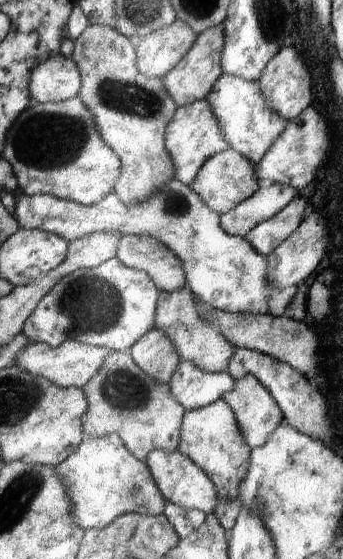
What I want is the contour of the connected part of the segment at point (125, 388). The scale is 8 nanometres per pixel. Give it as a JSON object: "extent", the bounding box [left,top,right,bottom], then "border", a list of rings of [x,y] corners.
{"extent":[84,352,186,460],"border":[[[127,352],[109,353],[103,367],[84,388],[88,397],[89,410],[84,417],[84,435],[90,438],[107,436],[110,433],[120,435],[122,442],[138,459],[145,460],[154,449],[175,452],[180,448],[181,425],[186,409],[173,397],[172,387],[153,381],[144,370],[134,363],[132,355]]]}

